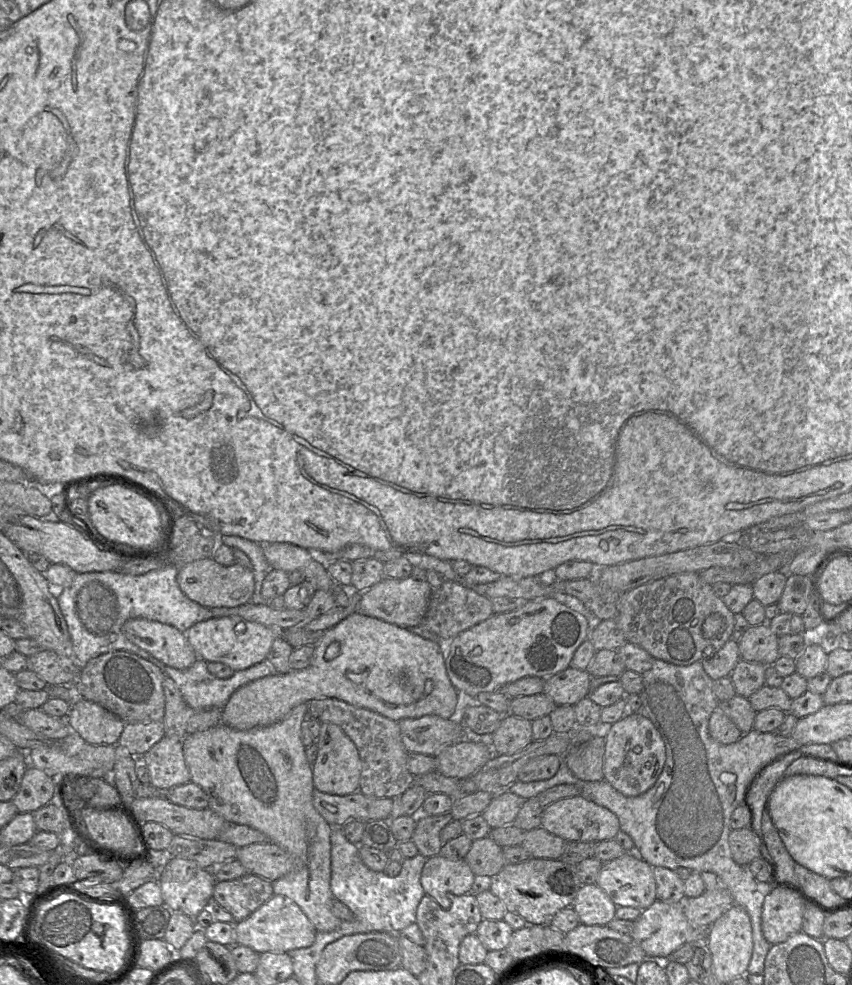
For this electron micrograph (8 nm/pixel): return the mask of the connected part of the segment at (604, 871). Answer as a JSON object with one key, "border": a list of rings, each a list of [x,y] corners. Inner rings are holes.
{"border":[[[634,853],[602,862],[596,885],[617,907],[646,910],[657,900],[654,867]]]}

